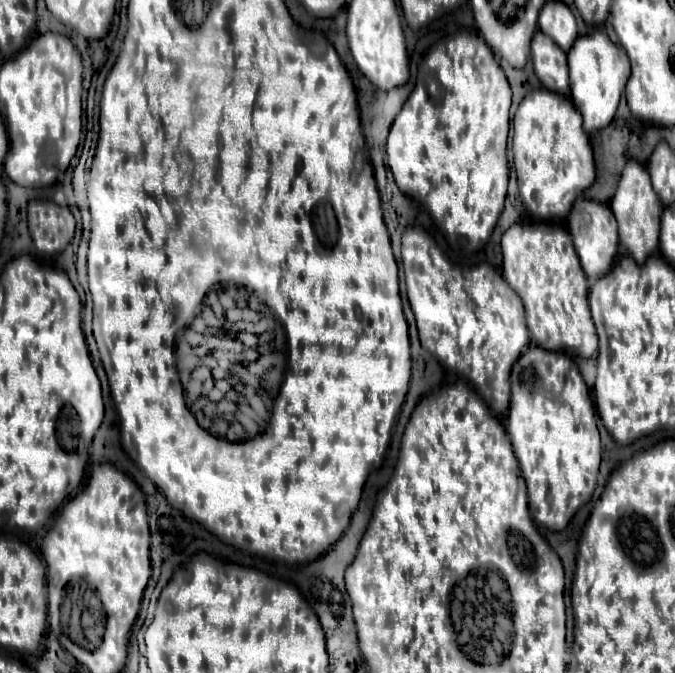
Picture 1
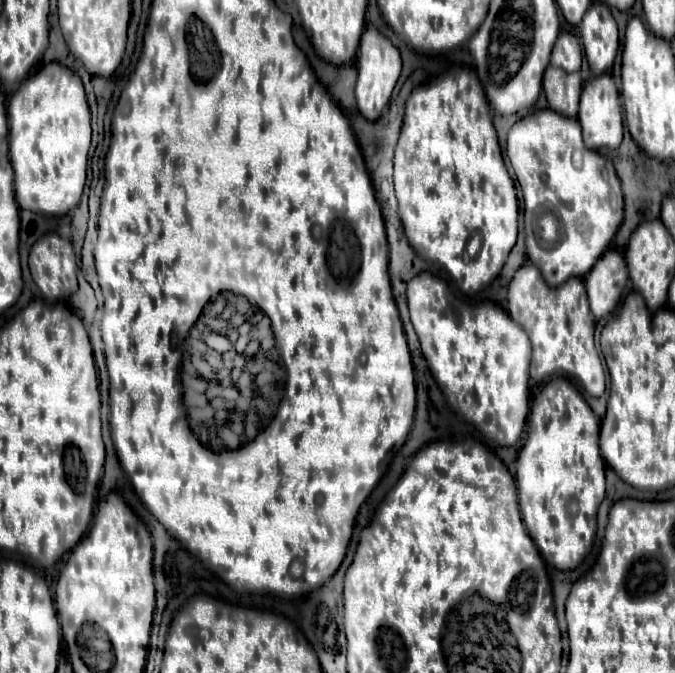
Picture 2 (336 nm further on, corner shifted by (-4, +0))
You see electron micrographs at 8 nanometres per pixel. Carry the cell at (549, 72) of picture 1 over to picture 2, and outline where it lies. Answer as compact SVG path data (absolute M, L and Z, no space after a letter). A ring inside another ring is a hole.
M549 66L545 70L543 90L549 102L549 108L561 112L563 116L577 116L577 100L581 96L583 80L579 74L569 74L561 68Z

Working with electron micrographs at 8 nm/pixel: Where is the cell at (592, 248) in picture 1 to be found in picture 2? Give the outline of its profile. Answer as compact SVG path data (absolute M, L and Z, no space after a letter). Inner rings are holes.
M615 250L605 252L597 260L593 270L585 276L589 306L597 320L609 316L617 308L621 294L627 288L627 282L629 276L623 256Z

